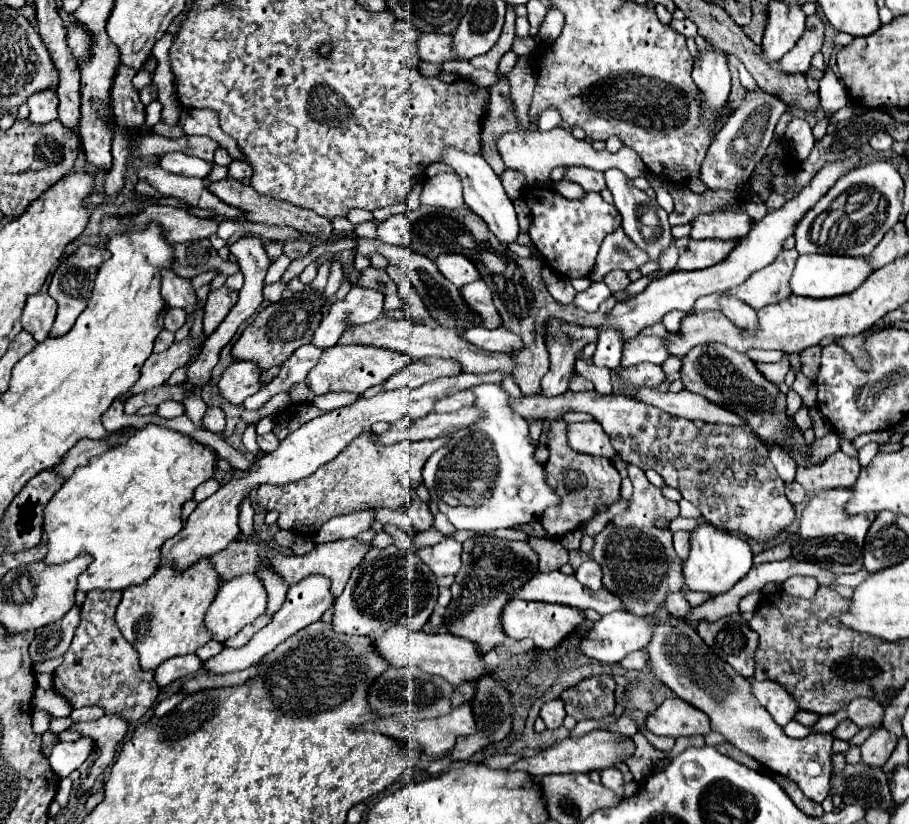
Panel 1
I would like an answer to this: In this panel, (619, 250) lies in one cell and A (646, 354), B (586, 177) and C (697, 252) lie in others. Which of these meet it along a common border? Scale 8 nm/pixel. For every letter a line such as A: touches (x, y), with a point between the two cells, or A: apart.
A: apart
B: apart
C: apart

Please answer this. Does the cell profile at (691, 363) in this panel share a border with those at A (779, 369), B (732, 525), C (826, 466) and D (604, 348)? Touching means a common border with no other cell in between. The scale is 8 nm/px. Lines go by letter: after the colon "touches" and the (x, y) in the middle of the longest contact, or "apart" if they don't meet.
A: touches (763, 375)
B: touches (754, 432)
C: touches (820, 460)
D: apart

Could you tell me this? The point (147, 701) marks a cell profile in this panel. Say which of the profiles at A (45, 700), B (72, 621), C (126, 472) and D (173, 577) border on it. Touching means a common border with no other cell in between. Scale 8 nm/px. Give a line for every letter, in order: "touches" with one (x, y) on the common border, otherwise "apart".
A: touches (63, 697)
B: touches (74, 632)
C: touches (104, 589)
D: touches (127, 639)

